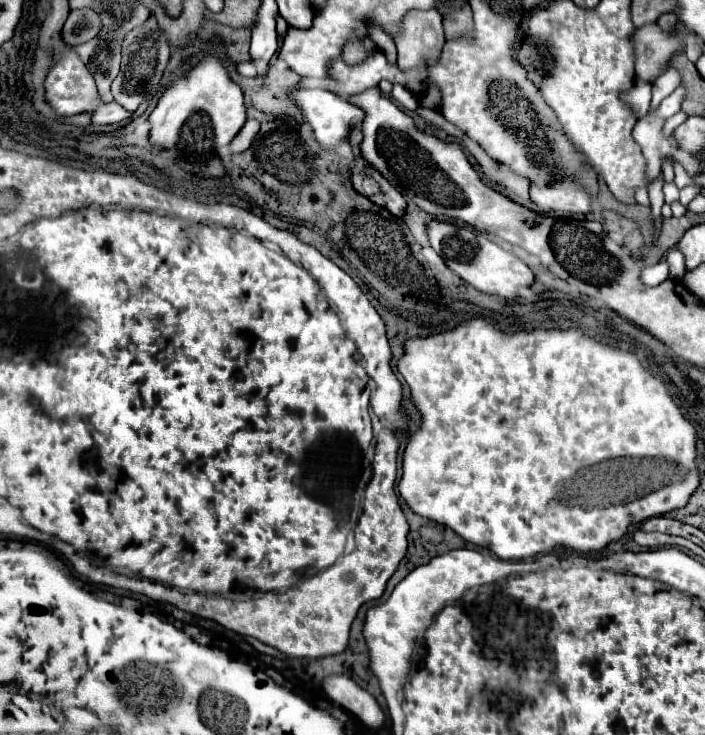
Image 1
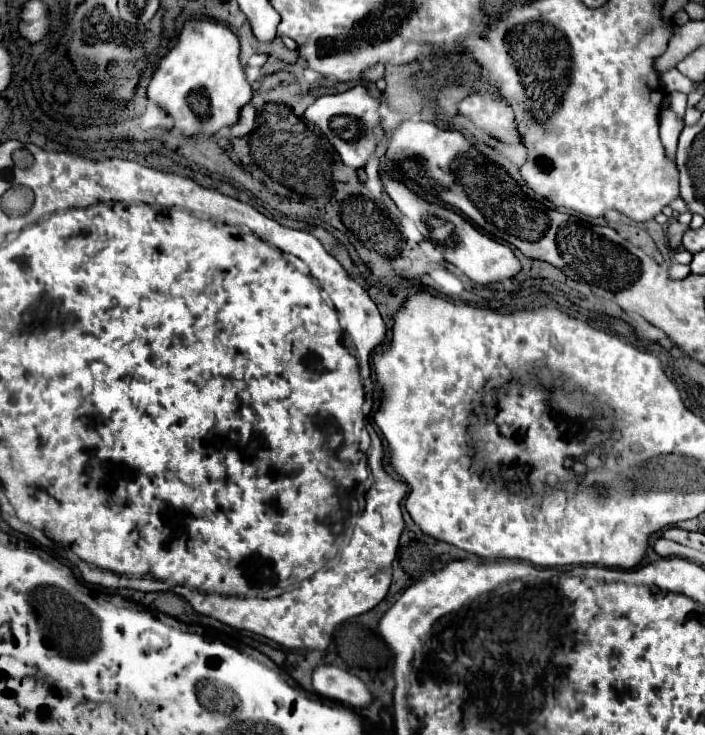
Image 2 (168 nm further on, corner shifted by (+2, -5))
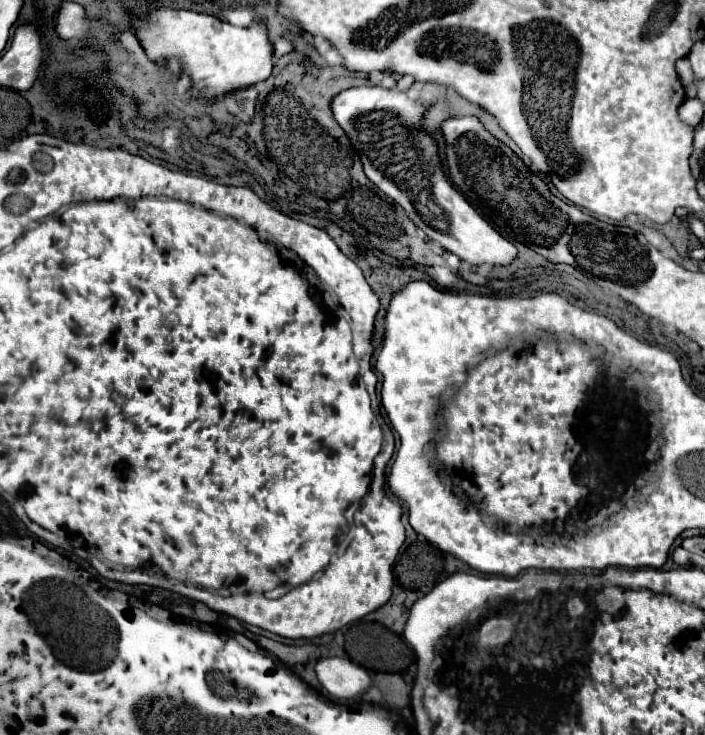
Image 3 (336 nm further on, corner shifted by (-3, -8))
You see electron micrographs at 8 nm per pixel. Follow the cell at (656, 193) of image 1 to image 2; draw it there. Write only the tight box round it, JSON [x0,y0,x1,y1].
[659,108,683,162]

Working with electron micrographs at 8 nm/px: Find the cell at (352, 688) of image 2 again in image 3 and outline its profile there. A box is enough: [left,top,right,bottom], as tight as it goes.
[316,657,370,699]

